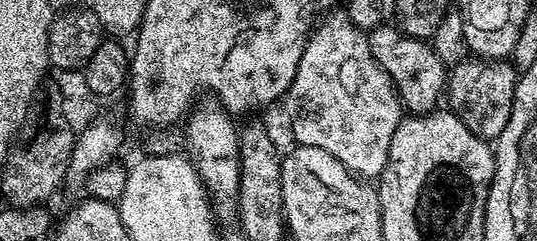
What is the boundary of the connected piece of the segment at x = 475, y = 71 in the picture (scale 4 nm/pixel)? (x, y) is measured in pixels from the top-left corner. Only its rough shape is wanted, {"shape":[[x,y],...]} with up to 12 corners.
{"shape":[[506,60],[449,71],[449,109],[478,138],[497,140],[519,75]]}

